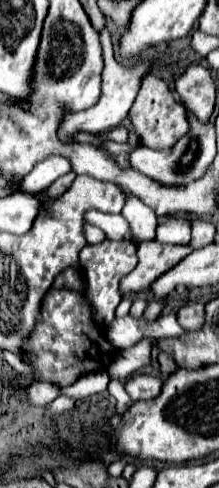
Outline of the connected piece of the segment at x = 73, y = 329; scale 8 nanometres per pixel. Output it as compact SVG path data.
M49 290L43 298L41 316L31 332L23 352L31 354L31 366L35 374L31 378L19 376L19 384L31 384L33 380L57 382L59 386L73 384L81 374L107 368L111 362L111 346L91 320L91 308L81 292L75 290Z

